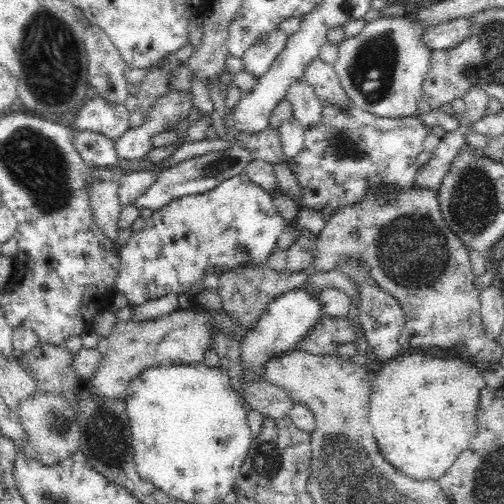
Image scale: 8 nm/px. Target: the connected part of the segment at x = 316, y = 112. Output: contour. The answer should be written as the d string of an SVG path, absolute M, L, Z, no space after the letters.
M304 79L290 84L285 100L288 100L293 108L293 117L305 129L319 123L323 107L322 101L318 99L313 87Z

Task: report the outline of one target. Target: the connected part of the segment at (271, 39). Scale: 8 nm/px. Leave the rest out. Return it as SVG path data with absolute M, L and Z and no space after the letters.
M280 29L272 31L264 42L252 45L241 56L244 70L260 77L270 68L274 59L286 46L289 35Z

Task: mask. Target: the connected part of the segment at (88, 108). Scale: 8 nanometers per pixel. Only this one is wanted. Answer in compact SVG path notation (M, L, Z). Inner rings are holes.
M97 96L76 110L75 123L78 130L99 132L118 140L130 128L130 115L124 103L110 103Z

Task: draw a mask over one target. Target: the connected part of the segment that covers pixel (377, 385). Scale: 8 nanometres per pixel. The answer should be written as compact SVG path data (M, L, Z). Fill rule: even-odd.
M403 351L397 357L378 363L374 370L373 384L370 392L369 420L372 428L374 428L374 438L376 438L380 450L382 450L382 454L384 454L384 458L386 458L392 466L396 466L400 472L404 472L406 476L410 476L410 478L414 478L414 480L438 480L442 476L445 476L450 466L453 465L454 460L457 460L458 456L460 456L466 448L469 448L471 441L477 434L476 408L478 408L478 402L480 402L480 392L486 387L484 372L476 367L474 361L467 358L438 358L430 357L429 355L425 356L413 351Z

